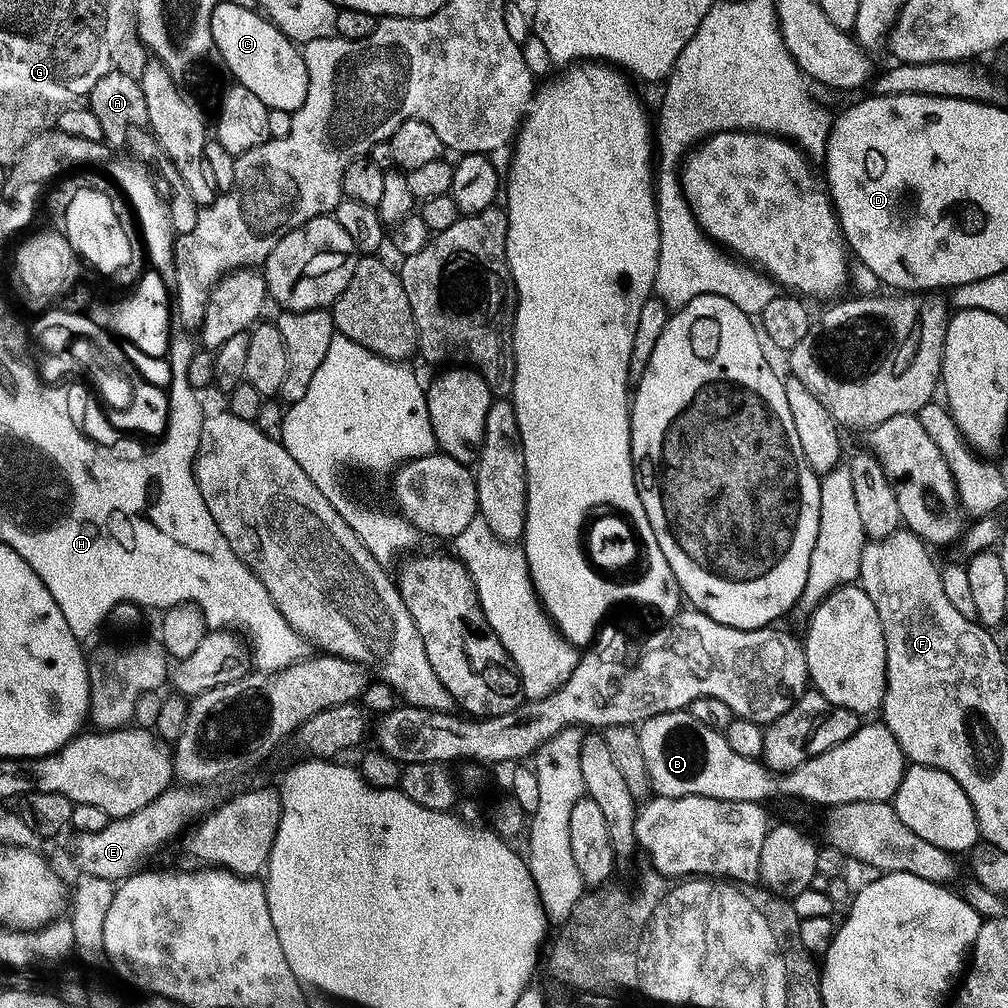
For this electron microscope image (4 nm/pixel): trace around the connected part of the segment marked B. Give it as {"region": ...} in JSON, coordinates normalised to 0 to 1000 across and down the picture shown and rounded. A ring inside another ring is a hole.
{"region":[[[682,706],[657,707],[636,717],[633,722],[637,752],[641,752],[641,764],[645,768],[647,785],[652,790],[699,790],[713,794],[749,794],[759,796],[769,788],[770,782],[778,790],[795,790],[806,798],[838,798],[839,796],[878,796],[888,791],[891,780],[897,771],[899,751],[895,740],[876,716],[869,718],[854,717],[853,723],[839,736],[827,740],[811,750],[803,749],[802,755],[783,766],[771,767],[763,764],[754,754],[736,752],[736,748],[728,748],[724,744],[724,736],[720,736],[717,726],[708,724],[704,720],[696,720],[692,712]]]}

